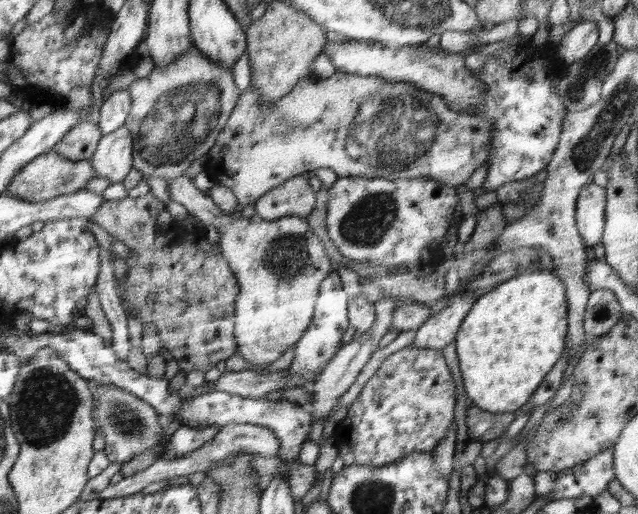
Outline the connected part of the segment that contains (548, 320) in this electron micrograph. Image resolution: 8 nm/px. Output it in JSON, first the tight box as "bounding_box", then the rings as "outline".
{"bounding_box":[455,271,568,413],"outline":[[[550,271],[526,272],[501,282],[476,299],[455,337],[456,352],[467,398],[482,410],[515,413],[528,402],[536,386],[562,356],[568,335],[568,301],[560,277]]]}

